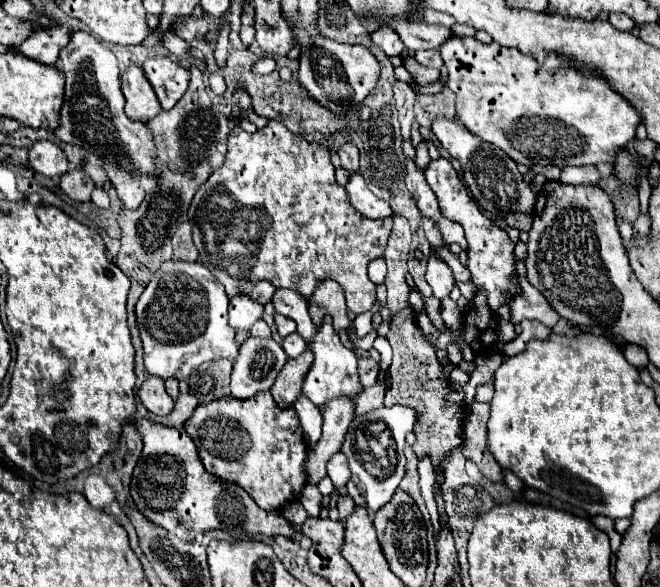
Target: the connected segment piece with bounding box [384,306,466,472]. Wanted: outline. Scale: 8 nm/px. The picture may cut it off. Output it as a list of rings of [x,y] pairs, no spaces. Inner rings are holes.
[[[410,306],[402,308],[394,318],[392,318],[392,328],[388,332],[388,342],[394,350],[392,354],[392,364],[388,368],[390,376],[392,376],[392,386],[386,390],[386,400],[384,404],[386,406],[392,406],[392,404],[404,404],[404,406],[410,406],[410,408],[416,408],[418,410],[418,420],[416,420],[416,428],[414,428],[414,434],[416,434],[416,442],[414,442],[414,452],[418,454],[418,458],[422,456],[430,456],[432,458],[432,464],[438,468],[440,472],[440,466],[446,458],[446,452],[460,446],[460,434],[462,434],[462,418],[466,418],[466,408],[464,406],[456,406],[456,404],[448,404],[444,400],[444,394],[446,394],[446,382],[440,380],[440,366],[438,366],[438,358],[436,358],[436,352],[434,348],[428,344],[426,336],[422,334],[422,330],[418,328],[418,322],[416,322],[416,316],[414,316],[414,310]]]

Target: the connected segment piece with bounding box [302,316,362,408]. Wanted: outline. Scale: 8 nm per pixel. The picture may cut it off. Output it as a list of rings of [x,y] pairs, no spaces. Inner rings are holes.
[[[324,316],[320,328],[312,336],[310,350],[314,352],[314,362],[312,362],[312,368],[308,370],[308,376],[304,380],[304,388],[302,390],[318,408],[322,408],[332,398],[356,396],[362,390],[362,384],[360,384],[360,378],[358,378],[358,368],[356,368],[358,358],[356,358],[356,354],[352,350],[348,350],[340,342],[336,330],[332,328],[332,318],[330,316]]]

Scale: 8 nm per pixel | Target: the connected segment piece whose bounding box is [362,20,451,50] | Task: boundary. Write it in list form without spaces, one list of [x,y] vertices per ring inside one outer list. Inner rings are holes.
[[[362,20],[368,34],[374,34],[380,28],[392,28],[408,50],[426,50],[440,48],[440,44],[451,36],[450,28],[442,24],[426,24],[412,20]]]

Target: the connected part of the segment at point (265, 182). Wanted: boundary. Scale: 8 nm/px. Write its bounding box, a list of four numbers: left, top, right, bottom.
[188,120,392,312]

